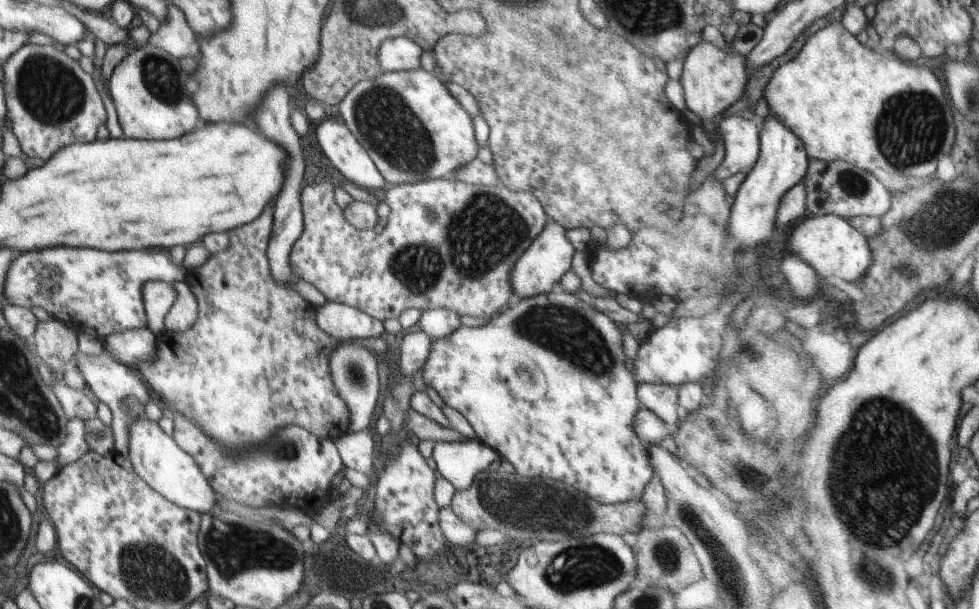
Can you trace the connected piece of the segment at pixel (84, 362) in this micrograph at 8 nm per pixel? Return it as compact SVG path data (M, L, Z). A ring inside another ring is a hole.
M78 350L72 367L79 370L80 374L84 376L84 380L87 382L87 392L109 406L113 414L111 427L115 440L114 452L128 456L129 424L140 416L140 412L144 410L144 404L148 403L148 398L152 400L152 392L148 394L147 384L142 382L141 374L136 368L132 370L132 368L126 368L124 363L116 362L108 351L94 356Z

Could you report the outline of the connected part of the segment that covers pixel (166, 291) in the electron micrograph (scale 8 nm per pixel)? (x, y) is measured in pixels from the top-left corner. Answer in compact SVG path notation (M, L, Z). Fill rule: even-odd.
M149 281L144 286L145 311L148 315L148 328L156 335L167 334L164 324L165 314L174 304L177 292L172 282Z

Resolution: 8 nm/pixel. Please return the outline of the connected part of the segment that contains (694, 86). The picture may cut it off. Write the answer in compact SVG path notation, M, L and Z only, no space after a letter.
M703 41L692 47L682 62L683 70L679 82L683 88L683 96L678 101L678 105L697 114L703 121L718 121L724 110L744 96L749 75L747 60L732 47L722 50L715 44Z

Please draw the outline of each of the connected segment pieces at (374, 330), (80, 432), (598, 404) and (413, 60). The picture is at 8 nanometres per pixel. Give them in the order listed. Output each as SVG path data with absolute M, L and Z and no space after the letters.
M326 301L317 309L317 325L330 336L342 340L359 340L370 337L380 337L385 330L382 321L375 319L370 312L361 311L358 307L351 307L344 303Z
M80 417L67 422L66 438L58 446L58 456L54 460L58 471L70 463L76 462L80 457L84 457L89 451L83 422L84 420L81 420Z
M556 287L548 294L516 299L513 303L500 308L486 326L467 327L459 329L438 340L433 340L431 353L423 366L424 382L436 389L439 397L446 405L455 408L470 423L474 429L476 439L502 458L512 463L515 471L524 478L543 478L545 480L564 481L574 486L580 493L594 499L600 505L614 505L617 502L640 501L646 484L654 475L647 446L638 438L633 429L634 415L640 406L637 395L637 380L624 365L627 359L623 351L624 328L618 326L604 313L597 311L588 303L561 288Z
M391 36L383 40L377 52L377 59L383 71L409 71L420 69L422 47L407 36Z

